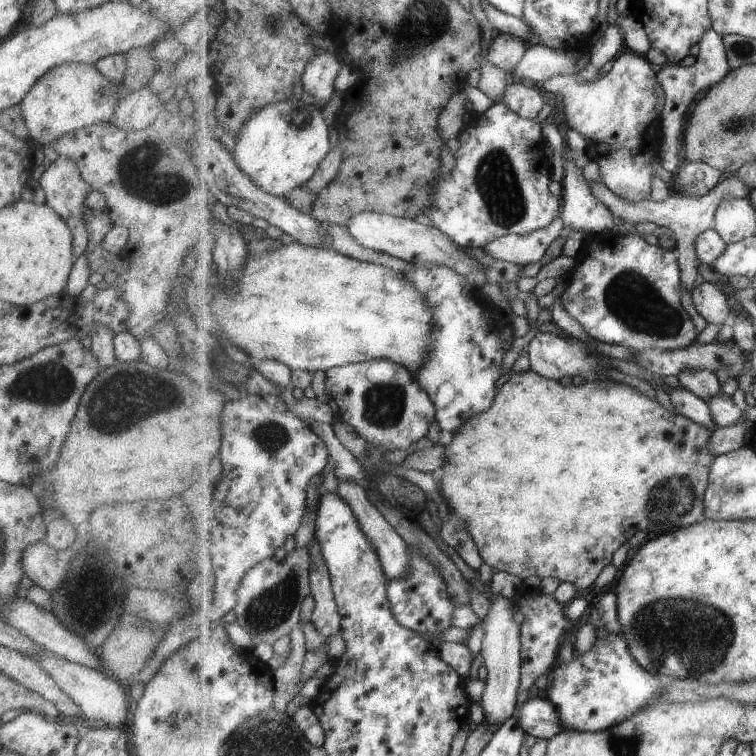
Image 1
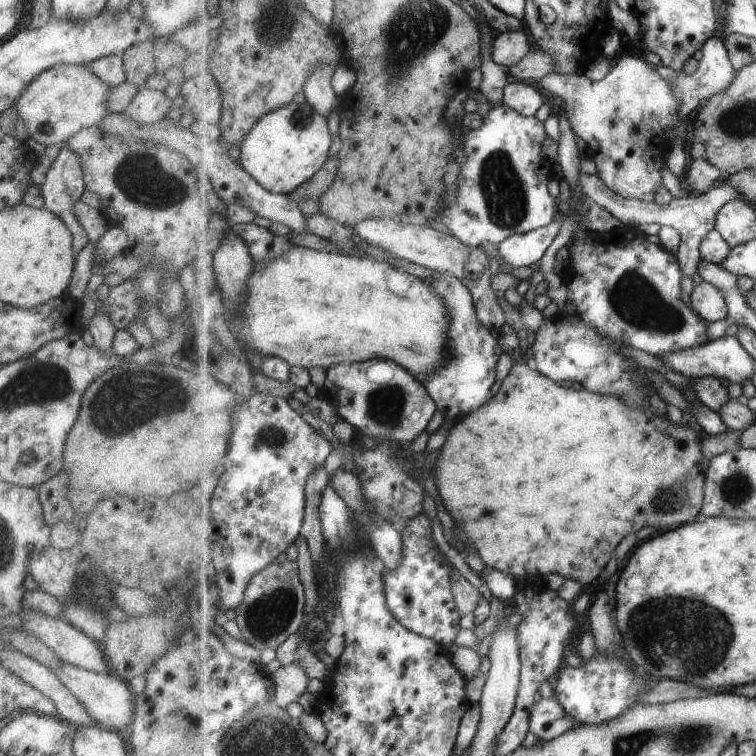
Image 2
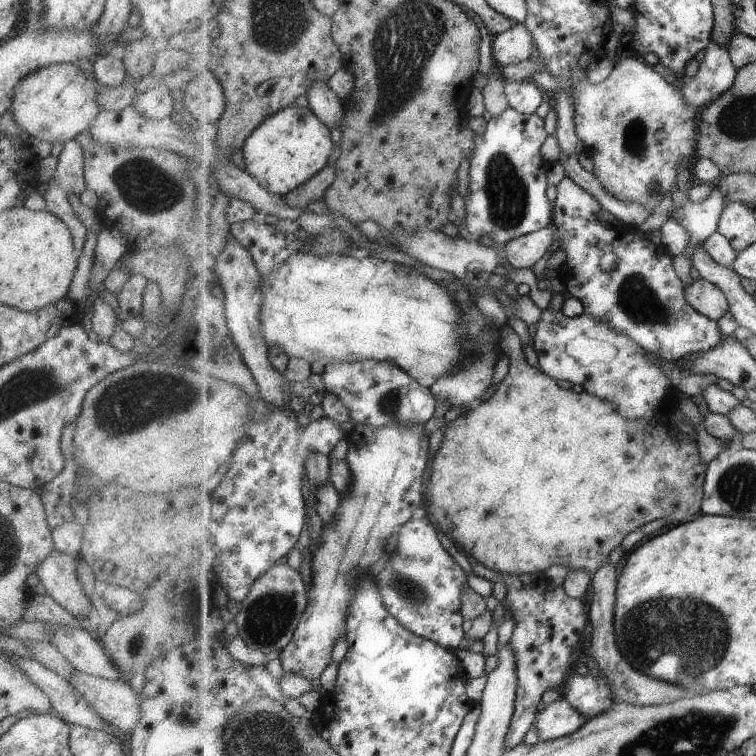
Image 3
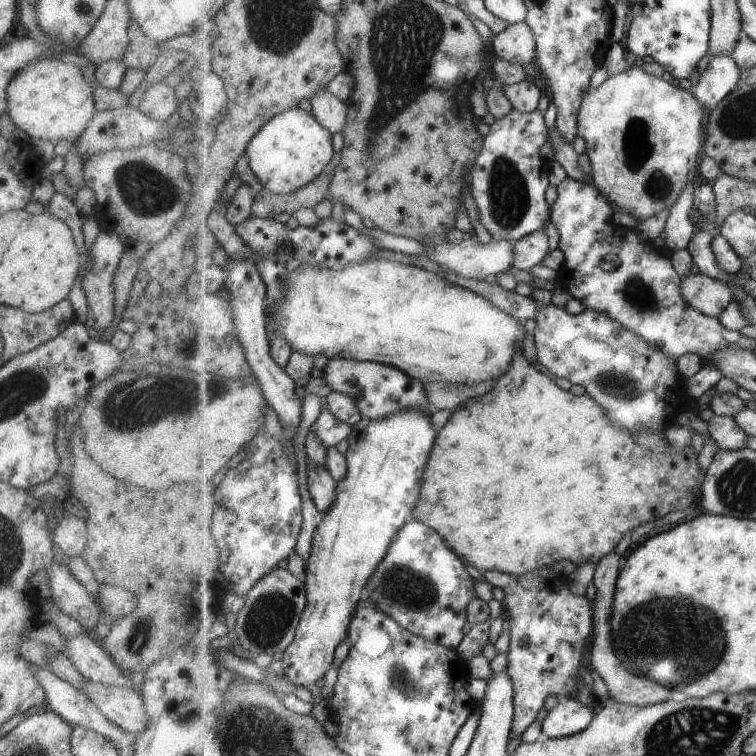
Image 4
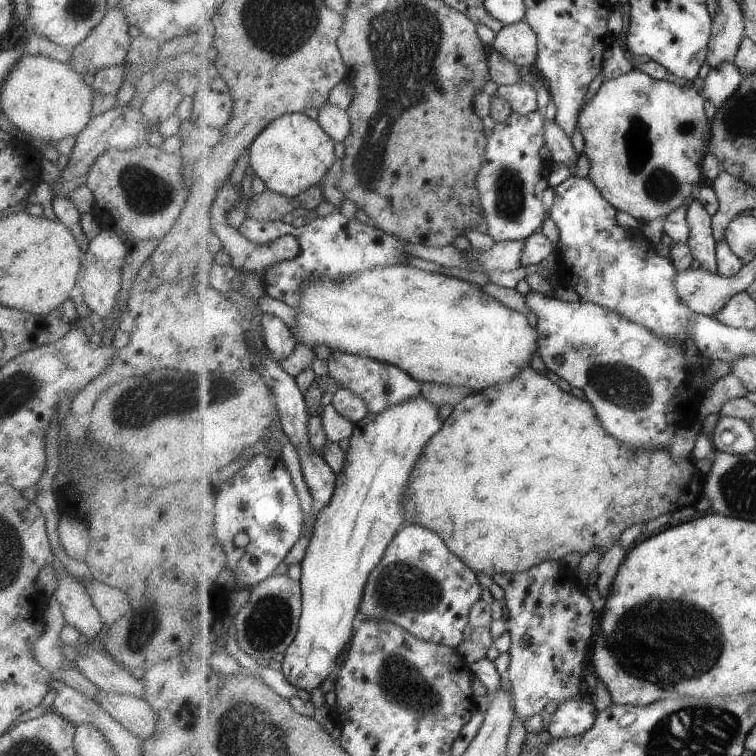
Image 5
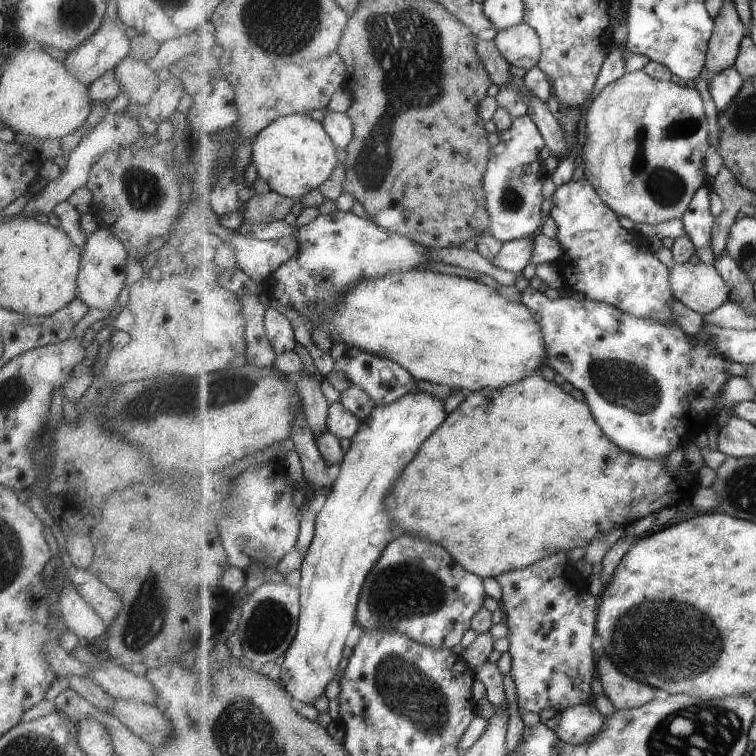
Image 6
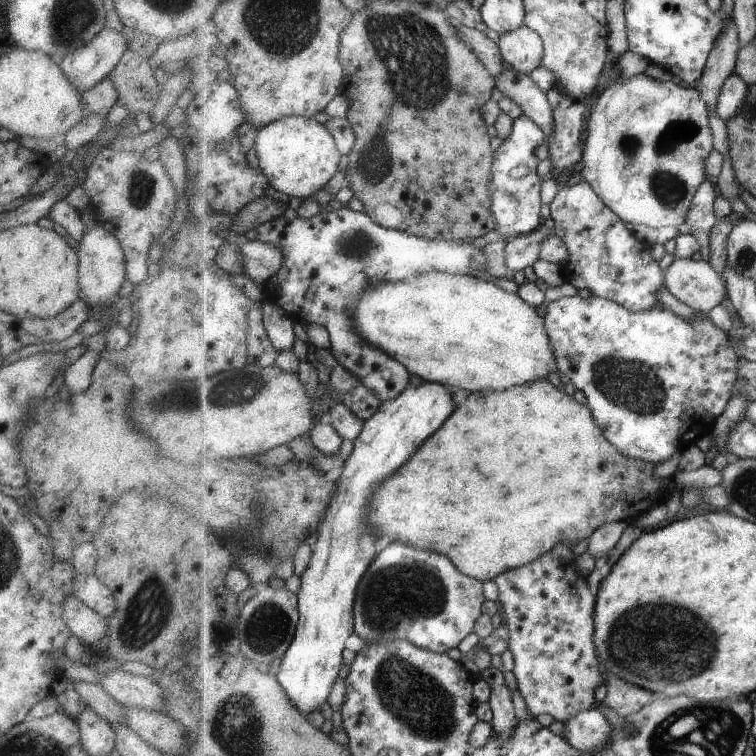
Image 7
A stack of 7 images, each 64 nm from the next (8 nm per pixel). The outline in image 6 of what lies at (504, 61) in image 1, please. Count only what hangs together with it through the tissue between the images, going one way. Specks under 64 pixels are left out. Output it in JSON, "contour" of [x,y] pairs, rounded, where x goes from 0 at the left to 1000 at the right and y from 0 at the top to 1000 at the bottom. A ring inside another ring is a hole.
{"contour":[[[697,29],[659,41],[653,53],[677,87],[696,94],[712,87],[717,75],[717,52]]]}

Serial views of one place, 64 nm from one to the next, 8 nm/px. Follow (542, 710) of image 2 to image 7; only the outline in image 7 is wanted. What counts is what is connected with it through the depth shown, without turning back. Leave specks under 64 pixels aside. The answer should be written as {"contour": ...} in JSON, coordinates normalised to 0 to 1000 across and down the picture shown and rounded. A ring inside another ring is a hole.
{"contour":[[[790,934],[761,944],[746,959],[746,975],[770,997],[795,997],[811,974],[811,962]]]}

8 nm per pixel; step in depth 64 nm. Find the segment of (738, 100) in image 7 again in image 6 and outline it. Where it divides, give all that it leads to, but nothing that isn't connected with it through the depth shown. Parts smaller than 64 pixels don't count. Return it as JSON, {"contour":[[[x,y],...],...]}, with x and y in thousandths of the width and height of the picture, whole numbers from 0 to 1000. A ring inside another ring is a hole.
{"contour":[[[967,87],[967,90],[956,93],[948,101],[943,101],[943,106],[937,114],[952,148],[959,148],[959,146],[967,143],[984,111],[985,103],[983,103],[974,87]]]}

